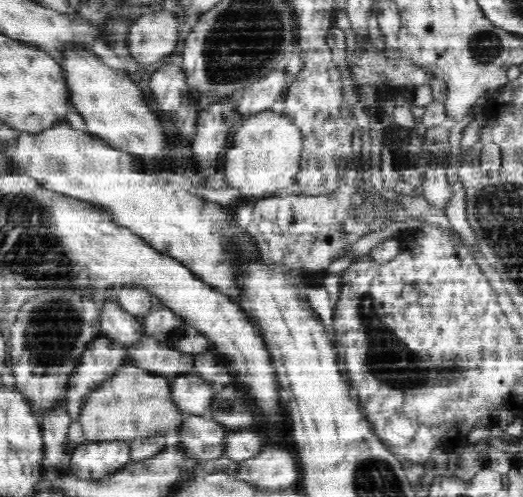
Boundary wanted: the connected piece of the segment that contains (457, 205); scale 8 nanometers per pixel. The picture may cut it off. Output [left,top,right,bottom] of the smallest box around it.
[444,159,477,248]

